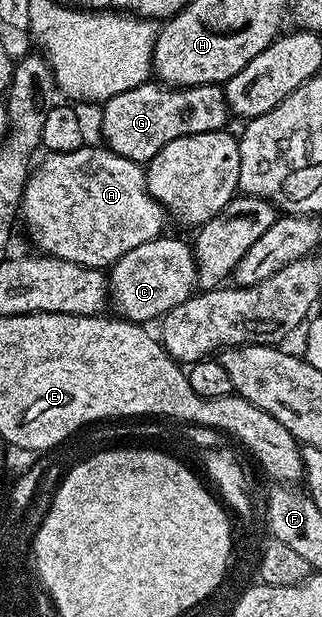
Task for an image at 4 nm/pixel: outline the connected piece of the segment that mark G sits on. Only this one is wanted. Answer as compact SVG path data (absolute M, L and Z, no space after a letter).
M153 80L146 81L140 87L132 87L132 91L120 91L120 95L112 95L101 102L102 137L105 148L112 150L124 159L132 159L139 163L148 163L158 154L160 147L168 147L172 139L180 139L184 135L200 135L201 133L217 133L225 130L232 114L226 102L226 91L222 85L193 85L176 89Z

